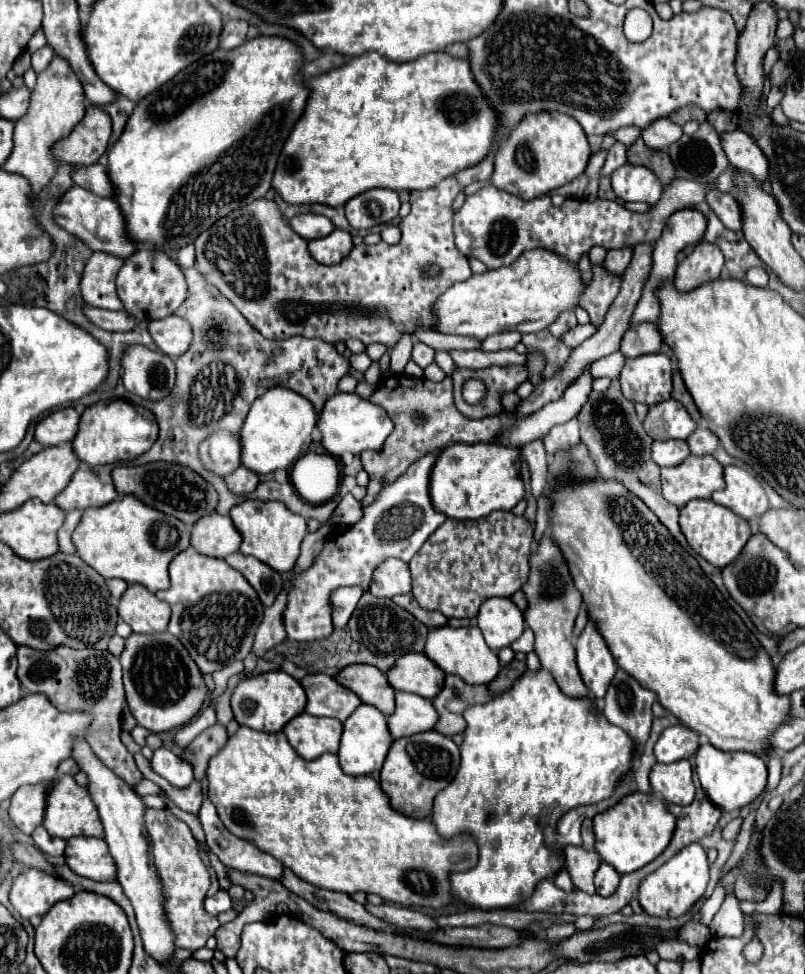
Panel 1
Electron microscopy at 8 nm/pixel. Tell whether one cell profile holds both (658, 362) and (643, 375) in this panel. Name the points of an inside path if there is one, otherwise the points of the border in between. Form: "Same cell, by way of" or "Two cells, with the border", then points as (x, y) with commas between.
Same cell, by way of (641, 369)

